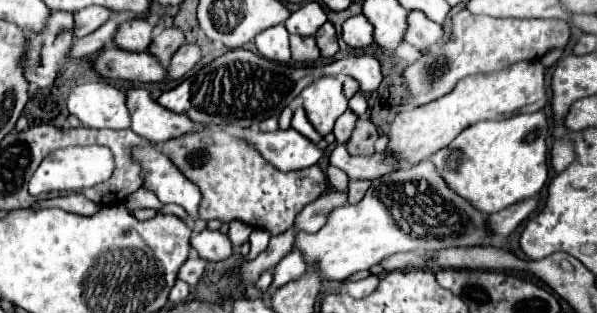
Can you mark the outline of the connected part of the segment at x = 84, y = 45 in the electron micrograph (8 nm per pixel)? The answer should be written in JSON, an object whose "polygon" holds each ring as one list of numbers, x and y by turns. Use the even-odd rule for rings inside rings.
{"polygon":[[117,20,105,22,95,32,91,32,91,34,75,40,75,44,71,46,71,52,67,56,73,58,73,60,81,60,81,58,87,58,87,56,95,54,97,50,101,50,101,48,105,48,105,46,111,44,111,40,115,36,115,30,117,30]]}

